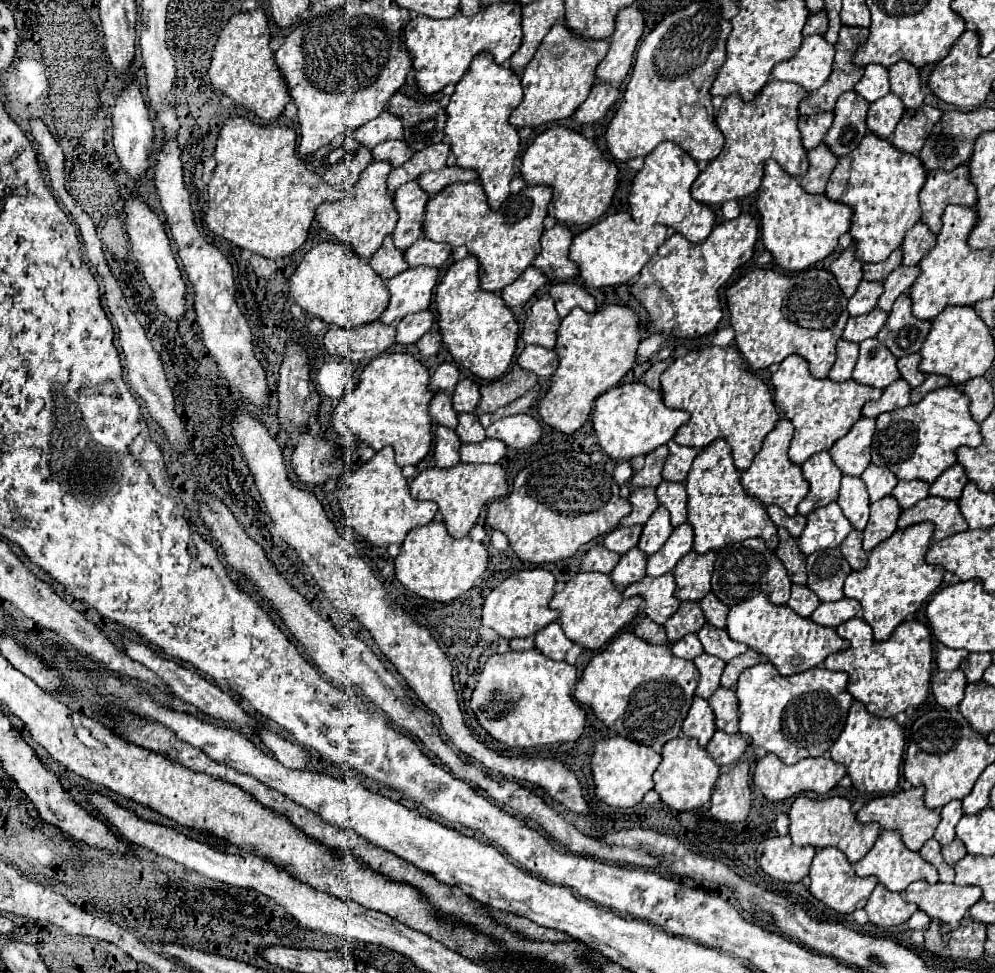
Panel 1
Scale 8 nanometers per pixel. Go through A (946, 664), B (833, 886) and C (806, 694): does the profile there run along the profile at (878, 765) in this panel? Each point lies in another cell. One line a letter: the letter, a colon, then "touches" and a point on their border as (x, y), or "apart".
A: apart
B: apart
C: touches (842, 729)

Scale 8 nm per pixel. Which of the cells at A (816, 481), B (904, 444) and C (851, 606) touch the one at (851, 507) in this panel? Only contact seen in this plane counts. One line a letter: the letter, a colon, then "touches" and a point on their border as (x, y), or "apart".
A: touches (839, 488)
B: apart
C: apart

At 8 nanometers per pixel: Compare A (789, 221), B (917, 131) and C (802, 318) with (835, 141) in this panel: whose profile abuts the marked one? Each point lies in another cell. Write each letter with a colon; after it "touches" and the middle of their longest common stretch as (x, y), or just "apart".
A: apart
B: apart
C: apart

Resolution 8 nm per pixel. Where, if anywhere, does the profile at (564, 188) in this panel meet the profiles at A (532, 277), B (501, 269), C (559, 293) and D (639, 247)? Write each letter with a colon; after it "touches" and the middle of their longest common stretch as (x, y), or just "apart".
A: apart
B: touches (544, 186)
C: apart
D: touches (596, 220)

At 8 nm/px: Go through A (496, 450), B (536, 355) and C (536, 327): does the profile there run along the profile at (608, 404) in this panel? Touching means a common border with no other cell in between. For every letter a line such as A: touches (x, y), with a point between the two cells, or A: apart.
A: apart
B: apart
C: apart

